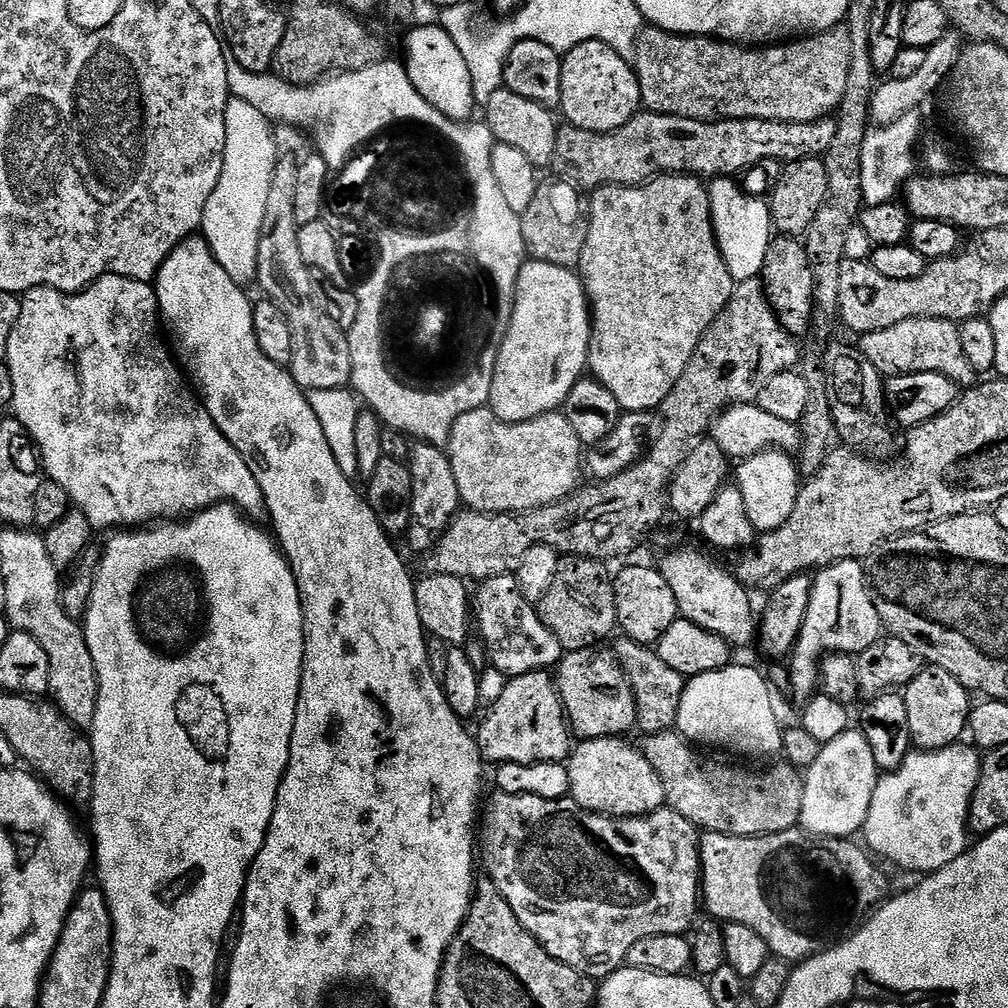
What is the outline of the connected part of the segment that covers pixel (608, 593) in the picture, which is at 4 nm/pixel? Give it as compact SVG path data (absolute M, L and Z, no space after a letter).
M565 556L560 561L558 574L550 590L540 600L538 611L540 621L546 630L558 638L565 653L577 652L604 642L608 635L617 631L616 622L616 586L613 573L608 573L609 565L599 560L581 556Z

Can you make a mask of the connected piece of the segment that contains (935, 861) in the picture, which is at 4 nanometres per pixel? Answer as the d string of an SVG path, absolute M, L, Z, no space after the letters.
M957 742L933 752L909 751L893 772L877 779L862 829L863 843L877 857L885 856L908 872L931 874L968 851L968 807L980 777L982 756L965 744Z

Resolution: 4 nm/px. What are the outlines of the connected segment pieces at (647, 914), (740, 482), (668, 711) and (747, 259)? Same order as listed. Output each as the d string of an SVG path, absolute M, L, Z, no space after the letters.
M497 791L496 796L488 800L488 809L482 812L482 827L478 832L478 848L484 851L484 864L488 867L487 879L502 894L514 910L518 922L522 922L525 930L558 962L578 970L581 976L603 978L612 975L618 968L625 967L630 946L642 938L650 938L654 934L685 935L698 919L696 903L702 900L702 873L700 871L700 837L701 833L682 814L670 807L662 807L649 816L622 816L615 820L600 812L591 812L578 807L570 798L563 800L547 800L530 794L506 794Z
M784 450L756 452L741 463L744 465L737 472L735 469L735 487L740 489L742 502L746 502L746 514L757 533L769 532L782 526L782 522L786 522L786 518L794 514L794 506L798 502L802 480L798 475L798 468L793 457L791 455L788 457L788 455L789 453Z
M620 638L620 641L614 644L614 651L616 657L620 659L622 670L630 682L636 699L636 723L639 731L644 731L644 734L655 734L675 729L678 706L682 702L686 683L685 676L678 674L678 670L674 670L671 666L666 666L666 662L658 658L655 647Z
M732 178L713 179L707 190L708 206L712 210L712 230L728 275L736 282L757 279L764 269L767 248L774 237L769 201L759 196L745 195Z

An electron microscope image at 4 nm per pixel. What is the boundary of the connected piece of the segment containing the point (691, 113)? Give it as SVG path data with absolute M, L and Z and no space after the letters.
M655 26L641 27L634 49L634 71L640 87L640 102L647 111L677 116L678 118L694 118L695 120L781 120L788 123L810 123L829 115L830 110L840 107L843 95L846 94L846 80L850 73L850 34L847 27L837 26L828 32L818 32L793 39L791 42L780 42L775 46L740 47L732 42L725 42L710 36L678 36L671 32L663 32Z

